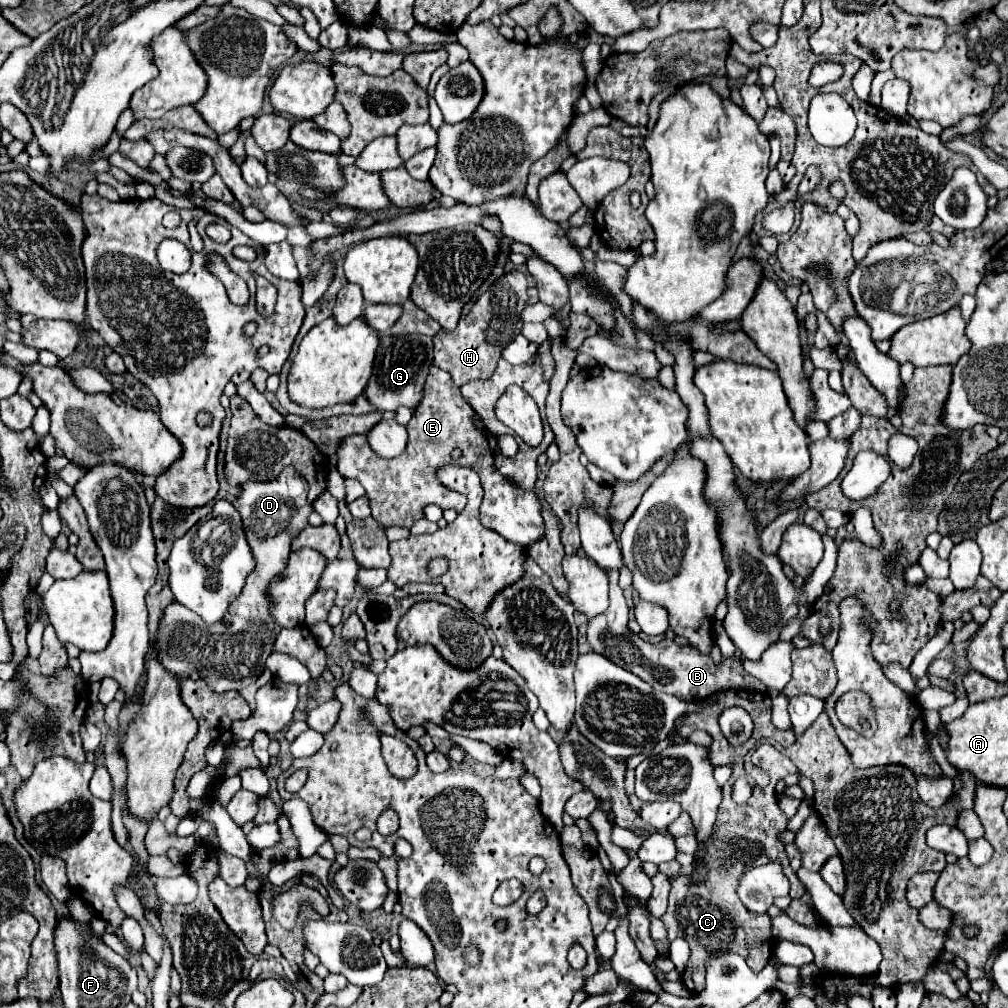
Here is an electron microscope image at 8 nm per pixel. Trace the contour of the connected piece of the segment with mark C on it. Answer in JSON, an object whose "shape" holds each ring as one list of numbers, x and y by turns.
{"shape":[[729,781,721,787,721,791,723,791,723,801,719,805,715,831,707,843,705,859,701,861,701,863,707,863,711,871,707,879,699,885,689,885,691,875,673,877,669,907,663,917,663,923,669,931,669,941,673,941,675,937,683,937,691,945,691,957,683,971,683,983,689,989,689,993,703,991,705,959,713,957,715,951,717,955,727,951,743,955,747,959,747,965,755,973,763,971,763,967,767,965,767,959,773,953,769,917,751,915,743,907,743,903,739,903,739,897,735,893,743,871,757,865,767,865,771,861,779,861,791,883,791,899,799,899,805,893,795,871,789,867,789,859,785,855,783,845,777,841,777,833,787,829,787,817,781,813,777,805,773,783,765,787,765,793,753,793,753,797,743,805,733,803,729,795]]}

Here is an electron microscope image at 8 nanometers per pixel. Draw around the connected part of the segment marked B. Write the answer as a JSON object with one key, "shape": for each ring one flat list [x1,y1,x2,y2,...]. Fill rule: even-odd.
{"shape":[[603,569,609,577,609,607,593,617,587,627,587,641,591,649,607,659,611,659,615,665,623,667,625,671,631,671,633,675,641,677,649,685,663,685,665,693,671,693,683,701,693,701,693,699,707,699,715,695,717,691,763,691,763,683,755,677,751,677,743,669,743,657,721,657,721,663,715,663,711,655,699,655,695,647,691,645,677,645,671,639,665,639,657,645,647,643,639,639,635,633,629,631,627,627,627,617,629,617,629,607,623,597,623,589,619,587,619,571,607,571]]}

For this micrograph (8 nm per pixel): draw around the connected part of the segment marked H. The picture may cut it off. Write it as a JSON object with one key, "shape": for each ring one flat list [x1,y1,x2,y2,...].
{"shape":[[511,271,499,277,483,295,479,295,471,311,459,319,453,331,441,329,433,337,433,365,445,369,457,385,473,379,489,379,497,367,497,361,501,359,501,349,521,333,521,311,525,309,527,299,527,279,521,271]]}

